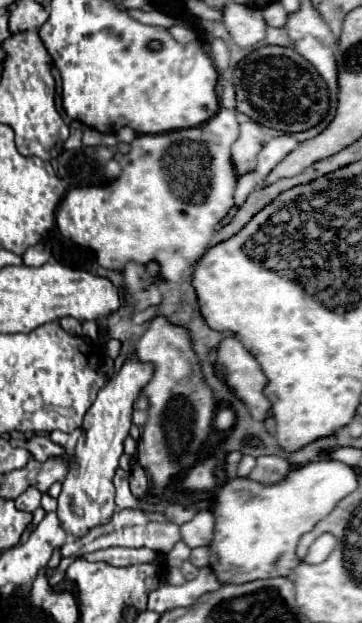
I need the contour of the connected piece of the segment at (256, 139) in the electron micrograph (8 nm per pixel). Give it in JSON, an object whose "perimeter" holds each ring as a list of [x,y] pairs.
{"perimeter":[[[249,120],[248,123],[240,125],[240,137],[236,139],[236,143],[232,145],[232,163],[236,173],[244,173],[256,167],[256,155],[260,153],[260,149],[264,149],[264,145],[280,135],[292,135],[293,133],[282,133],[266,127],[258,125],[254,121]]]}

